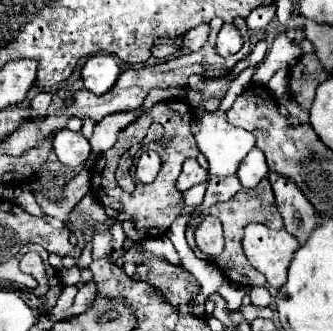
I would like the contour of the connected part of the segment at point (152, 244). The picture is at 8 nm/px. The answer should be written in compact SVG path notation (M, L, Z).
M159 235L155 239L145 239L145 241L141 241L141 247L145 251L153 253L155 257L163 257L163 259L175 263L175 265L181 265L179 255L177 255L177 251L175 251L175 247L173 247L173 243L169 241L167 235Z

